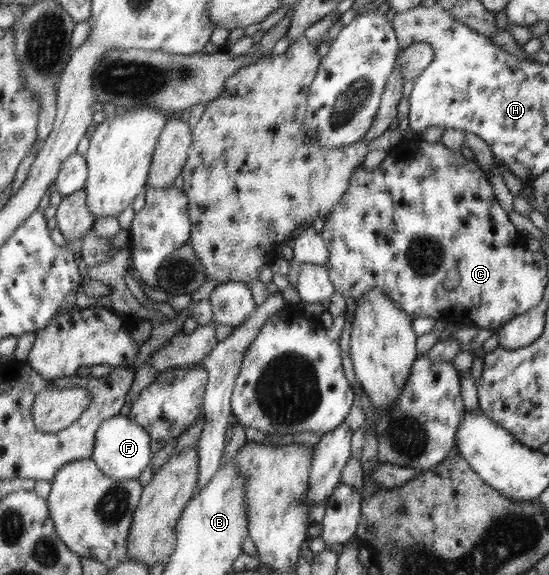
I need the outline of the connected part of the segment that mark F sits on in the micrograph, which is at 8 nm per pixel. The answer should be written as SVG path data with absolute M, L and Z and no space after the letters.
M126 412L107 418L96 431L95 449L91 459L112 480L138 479L148 468L152 457L151 436L147 429L136 424Z

